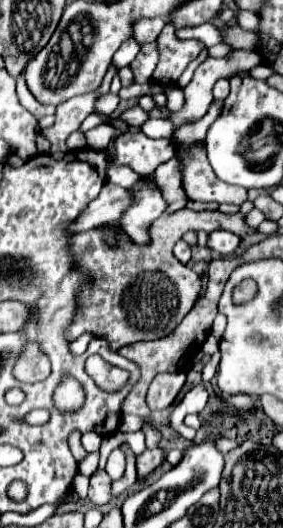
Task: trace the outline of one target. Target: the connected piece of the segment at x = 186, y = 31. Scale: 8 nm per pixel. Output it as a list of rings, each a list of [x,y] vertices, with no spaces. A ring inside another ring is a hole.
[[[208,22],[192,26],[192,28],[180,28],[180,30],[176,30],[176,36],[178,38],[196,38],[196,40],[204,42],[206,46],[214,46],[214,44],[222,42],[220,30]]]

